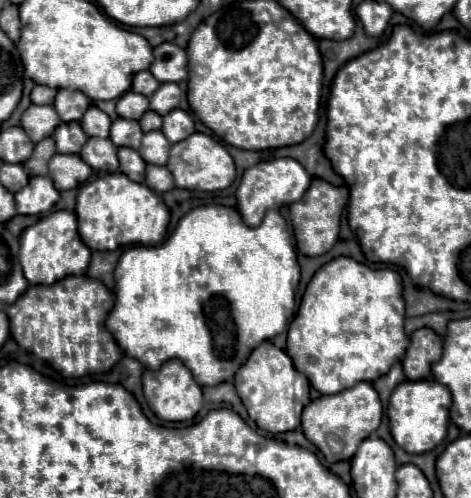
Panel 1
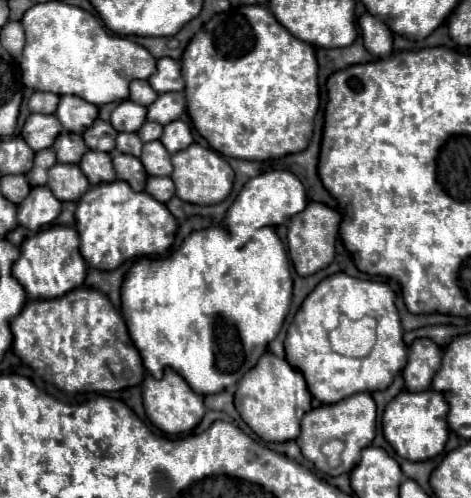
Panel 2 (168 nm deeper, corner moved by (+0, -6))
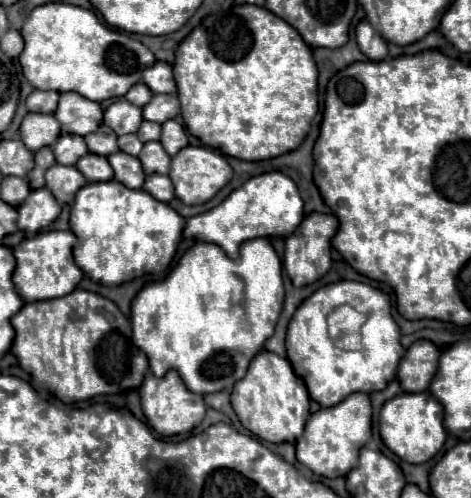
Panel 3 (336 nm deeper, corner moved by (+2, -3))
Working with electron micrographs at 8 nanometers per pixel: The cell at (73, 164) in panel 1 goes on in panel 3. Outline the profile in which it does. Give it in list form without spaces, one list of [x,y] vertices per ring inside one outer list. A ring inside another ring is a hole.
[[[56,163],[46,171],[46,187],[56,195],[56,201],[60,205],[74,203],[76,191],[84,185],[86,179],[84,175],[80,175],[80,171],[76,171],[76,167],[66,167]]]

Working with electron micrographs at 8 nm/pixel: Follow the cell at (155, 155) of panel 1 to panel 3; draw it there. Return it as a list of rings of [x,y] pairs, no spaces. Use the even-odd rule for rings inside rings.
[[[156,141],[156,143],[144,143],[140,155],[138,155],[144,171],[150,173],[160,173],[160,175],[168,175],[170,169],[170,155],[164,151],[164,147]]]

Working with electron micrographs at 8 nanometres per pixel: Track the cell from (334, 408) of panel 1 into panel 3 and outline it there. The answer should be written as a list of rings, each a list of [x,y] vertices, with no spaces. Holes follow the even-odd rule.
[[[352,393],[348,399],[338,403],[336,407],[326,407],[316,411],[306,427],[304,435],[296,441],[296,457],[302,465],[312,469],[316,475],[324,477],[340,477],[352,471],[358,463],[358,451],[366,445],[372,435],[372,405],[366,393]]]

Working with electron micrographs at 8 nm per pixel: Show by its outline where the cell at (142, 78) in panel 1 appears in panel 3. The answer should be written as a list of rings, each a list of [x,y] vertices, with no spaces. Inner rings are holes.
[[[136,83],[136,85],[130,87],[130,91],[128,91],[124,97],[126,97],[130,103],[134,103],[134,105],[144,107],[144,105],[152,99],[152,91],[150,91],[148,85],[144,85],[144,83]]]

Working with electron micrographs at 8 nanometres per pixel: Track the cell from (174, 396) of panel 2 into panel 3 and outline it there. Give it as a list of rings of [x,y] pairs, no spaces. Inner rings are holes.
[[[168,371],[162,379],[148,373],[140,387],[140,399],[142,399],[142,411],[148,419],[148,423],[152,425],[152,429],[158,435],[164,435],[164,437],[192,431],[196,425],[200,425],[200,421],[204,419],[204,413],[206,413],[204,397],[188,391],[176,371]]]

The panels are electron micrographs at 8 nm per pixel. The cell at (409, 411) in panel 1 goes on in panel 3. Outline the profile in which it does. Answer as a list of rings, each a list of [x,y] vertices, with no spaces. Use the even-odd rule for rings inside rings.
[[[430,391],[402,393],[384,403],[380,411],[380,437],[384,445],[402,461],[424,463],[432,459],[446,441],[442,417],[444,417],[444,409],[440,407],[438,399]]]

